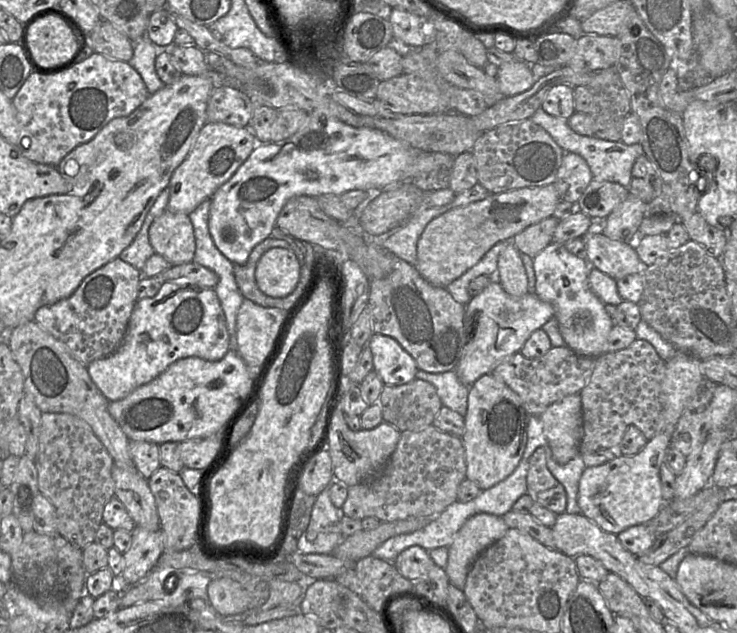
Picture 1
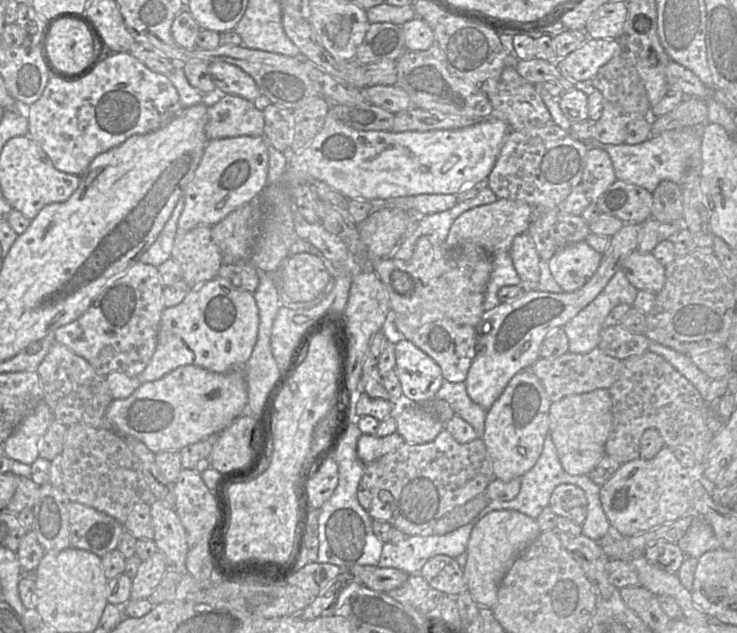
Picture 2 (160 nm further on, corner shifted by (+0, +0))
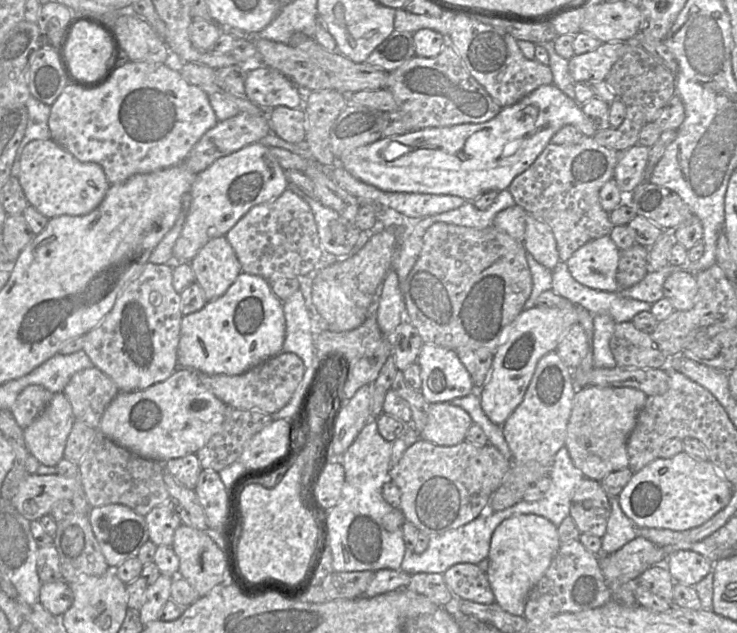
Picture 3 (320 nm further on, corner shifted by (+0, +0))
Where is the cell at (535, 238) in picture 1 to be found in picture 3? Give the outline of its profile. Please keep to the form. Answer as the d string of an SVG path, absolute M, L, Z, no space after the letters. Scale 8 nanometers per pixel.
M584 137L578 144L572 145L550 143L534 163L515 177L509 185L507 190L513 196L515 204L551 228L561 262L566 262L577 249L587 242L609 235L614 227L609 213L600 204L599 191L604 184L613 179L619 155L619 151L600 145L593 137Z

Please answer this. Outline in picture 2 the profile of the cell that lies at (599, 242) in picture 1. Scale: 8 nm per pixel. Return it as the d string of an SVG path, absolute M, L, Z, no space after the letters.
M635 250L621 260L619 269L638 290L658 293L665 284L665 266L651 253Z

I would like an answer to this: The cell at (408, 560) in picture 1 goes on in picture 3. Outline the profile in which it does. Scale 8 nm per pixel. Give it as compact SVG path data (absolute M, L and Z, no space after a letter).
M475 564L453 565L443 573L443 577L456 598L483 604L495 602L486 572Z

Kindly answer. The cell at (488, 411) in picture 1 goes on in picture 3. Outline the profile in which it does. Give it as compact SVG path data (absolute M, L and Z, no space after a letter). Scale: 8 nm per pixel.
M555 351L539 360L523 401L501 427L512 454L511 465L552 463L556 453L565 446L567 425L576 393L572 369Z

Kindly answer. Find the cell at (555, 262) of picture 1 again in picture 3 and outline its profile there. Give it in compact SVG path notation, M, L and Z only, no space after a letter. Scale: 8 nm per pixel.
M607 235L584 244L565 263L580 284L594 290L618 292L616 275L620 253Z

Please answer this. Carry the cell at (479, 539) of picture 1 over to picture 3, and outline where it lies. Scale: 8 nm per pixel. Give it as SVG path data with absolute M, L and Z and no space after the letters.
M522 514L502 521L492 534L487 557L488 566L485 571L495 597L494 603L510 614L523 616L530 591L548 569L560 545L561 541L557 527L544 517L534 514Z

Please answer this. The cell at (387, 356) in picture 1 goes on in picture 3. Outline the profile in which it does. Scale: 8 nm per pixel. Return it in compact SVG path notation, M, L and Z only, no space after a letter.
M424 343L416 363L421 369L420 391L429 403L449 403L476 389L468 370L453 350Z

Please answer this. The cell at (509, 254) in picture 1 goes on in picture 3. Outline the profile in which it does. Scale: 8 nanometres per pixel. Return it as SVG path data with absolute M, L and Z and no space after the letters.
M530 214L524 218L522 243L528 255L551 270L560 262L557 243L551 228Z

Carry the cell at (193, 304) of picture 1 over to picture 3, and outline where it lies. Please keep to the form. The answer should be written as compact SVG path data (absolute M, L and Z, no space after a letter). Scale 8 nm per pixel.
M241 272L222 296L207 302L201 310L183 316L177 348L178 368L208 375L241 375L281 353L285 334L283 302L274 295L269 282L261 276Z

